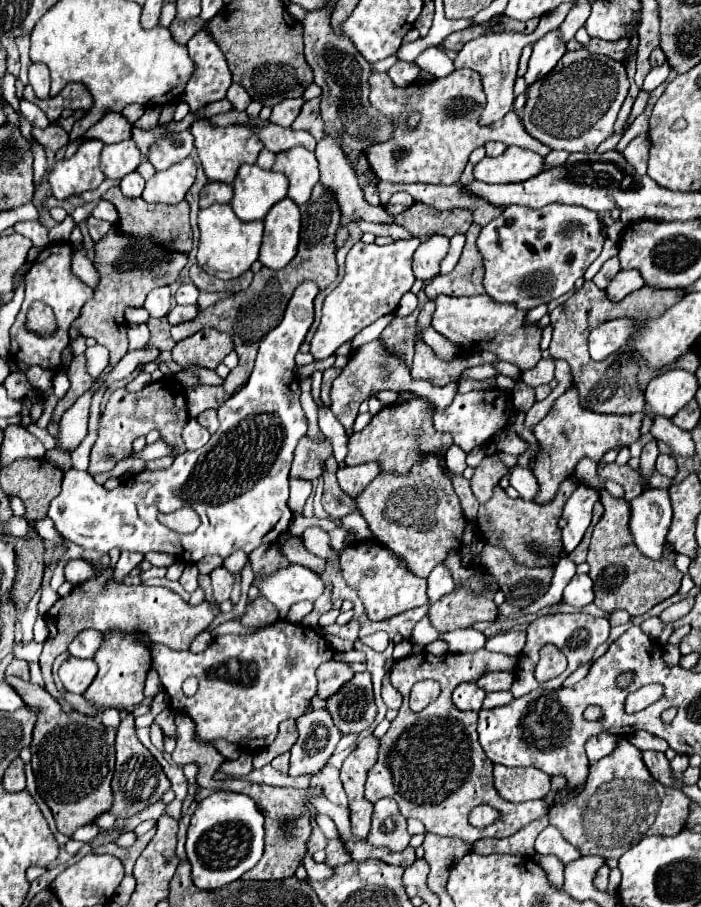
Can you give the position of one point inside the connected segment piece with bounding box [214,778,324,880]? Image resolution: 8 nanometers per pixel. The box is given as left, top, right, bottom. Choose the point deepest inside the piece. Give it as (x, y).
(288, 825)

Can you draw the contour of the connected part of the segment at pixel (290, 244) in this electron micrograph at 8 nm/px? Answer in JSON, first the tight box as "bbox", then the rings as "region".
{"bbox":[258,198,300,270],"region":[[[284,198],[264,218],[264,240],[258,260],[266,268],[280,270],[296,256],[298,240],[300,210],[290,198]]]}

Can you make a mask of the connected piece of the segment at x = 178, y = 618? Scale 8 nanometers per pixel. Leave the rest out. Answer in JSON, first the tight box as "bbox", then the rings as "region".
{"bbox":[40,568,220,712],"region":[[[102,568],[98,578],[86,580],[80,586],[76,586],[72,590],[70,596],[60,598],[50,612],[46,614],[46,624],[50,630],[48,640],[44,642],[44,650],[40,656],[40,668],[44,674],[45,688],[56,700],[58,700],[64,712],[71,712],[74,709],[63,700],[60,692],[57,690],[52,673],[52,665],[54,658],[62,652],[66,652],[68,644],[76,638],[78,632],[94,628],[100,632],[108,632],[108,630],[120,629],[124,632],[134,632],[134,630],[142,630],[150,636],[152,642],[164,644],[172,650],[188,650],[190,642],[204,632],[214,618],[220,614],[220,606],[218,604],[210,604],[208,600],[204,600],[198,606],[190,606],[188,602],[184,602],[176,592],[168,590],[168,588],[156,588],[156,586],[126,586],[126,584],[116,584],[112,578],[112,570],[110,568]]]}

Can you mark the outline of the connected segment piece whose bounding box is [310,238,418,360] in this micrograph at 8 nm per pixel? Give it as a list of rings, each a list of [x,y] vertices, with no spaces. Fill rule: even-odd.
[[[416,238],[410,240],[396,240],[388,246],[356,242],[346,258],[346,274],[344,280],[338,284],[334,292],[330,292],[324,300],[322,320],[312,338],[310,354],[316,360],[324,360],[336,352],[338,346],[354,338],[362,328],[372,324],[384,314],[396,310],[400,298],[412,288],[414,274],[412,274],[412,254],[418,246]]]

